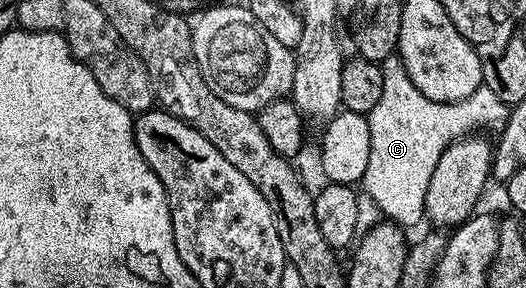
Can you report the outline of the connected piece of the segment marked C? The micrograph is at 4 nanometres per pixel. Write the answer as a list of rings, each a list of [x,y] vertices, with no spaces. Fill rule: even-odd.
[[[399,54],[391,55],[381,63],[382,94],[381,100],[374,105],[374,109],[367,115],[370,129],[370,153],[368,165],[361,179],[363,194],[383,211],[387,220],[399,224],[405,229],[411,229],[425,220],[426,190],[430,185],[431,174],[438,165],[438,160],[454,139],[464,138],[466,135],[484,130],[499,133],[508,120],[509,108],[489,87],[480,86],[470,97],[458,102],[434,102],[424,94],[419,93],[417,86],[410,81],[406,73],[404,60]]]

